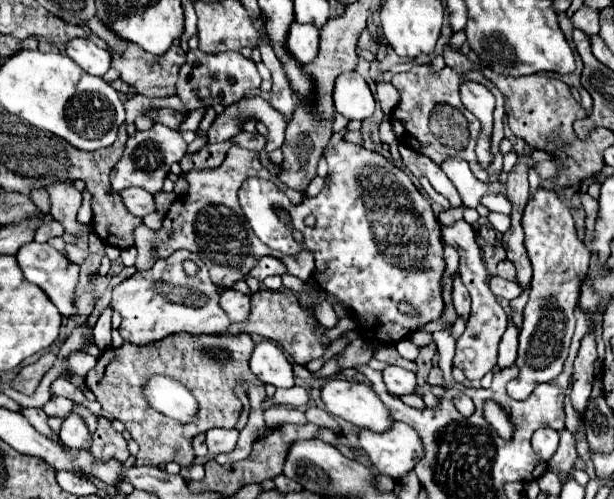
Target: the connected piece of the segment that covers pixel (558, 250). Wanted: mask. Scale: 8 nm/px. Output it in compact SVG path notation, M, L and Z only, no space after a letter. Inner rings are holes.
M537 189L535 197L527 203L523 213L525 249L533 265L533 279L529 303L523 311L523 325L519 333L519 385L507 385L513 399L527 399L539 383L555 379L563 371L563 361L569 353L571 335L575 331L575 303L579 301L579 281L589 269L589 253L577 237L571 211L555 195L555 191Z

